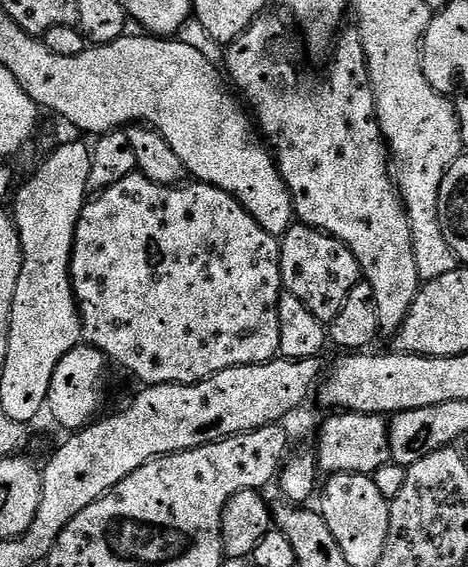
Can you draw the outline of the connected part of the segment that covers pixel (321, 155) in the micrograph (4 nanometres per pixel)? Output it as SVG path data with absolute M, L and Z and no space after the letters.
M269 16L255 20L237 40L225 47L224 70L226 66L228 78L230 73L229 81L238 85L237 93L243 94L241 97L248 106L250 101L249 109L256 119L257 129L268 143L278 170L290 189L297 221L340 239L350 249L360 264L362 278L372 284L372 293L376 296L376 313L380 320L379 335L397 335L420 289L420 259L412 248L412 228L408 228L408 216L394 184L390 156L378 123L364 44L357 29L345 30L337 35L333 43L334 55L326 66L326 75L319 82L301 78L292 63L274 54L274 38L281 36L282 22Z

